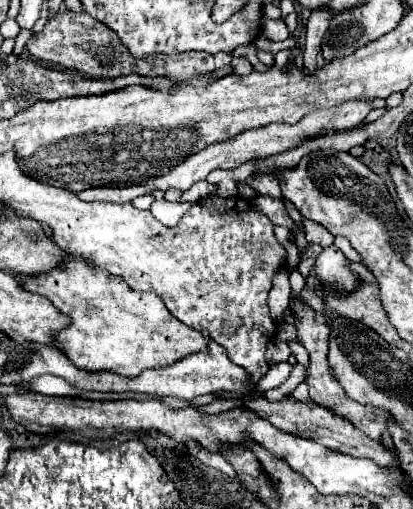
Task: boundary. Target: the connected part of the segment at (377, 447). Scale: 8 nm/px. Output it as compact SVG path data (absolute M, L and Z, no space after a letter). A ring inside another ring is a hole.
M256 396L256 398L250 398L246 400L246 406L258 414L260 418L268 418L270 424L274 424L276 428L280 430L286 430L290 434L300 434L300 436L306 436L310 440L316 440L318 444L330 448L330 450L336 450L336 452L342 452L342 454L350 454L350 456L358 456L358 458L370 458L374 460L378 466L394 466L396 464L396 454L392 450L388 450L382 442L376 442L372 438L368 438L364 432L356 430L348 420L332 414L330 410L318 406L318 404L304 404L304 402L296 402L296 400L280 400L280 402L268 402L266 398L262 396Z

